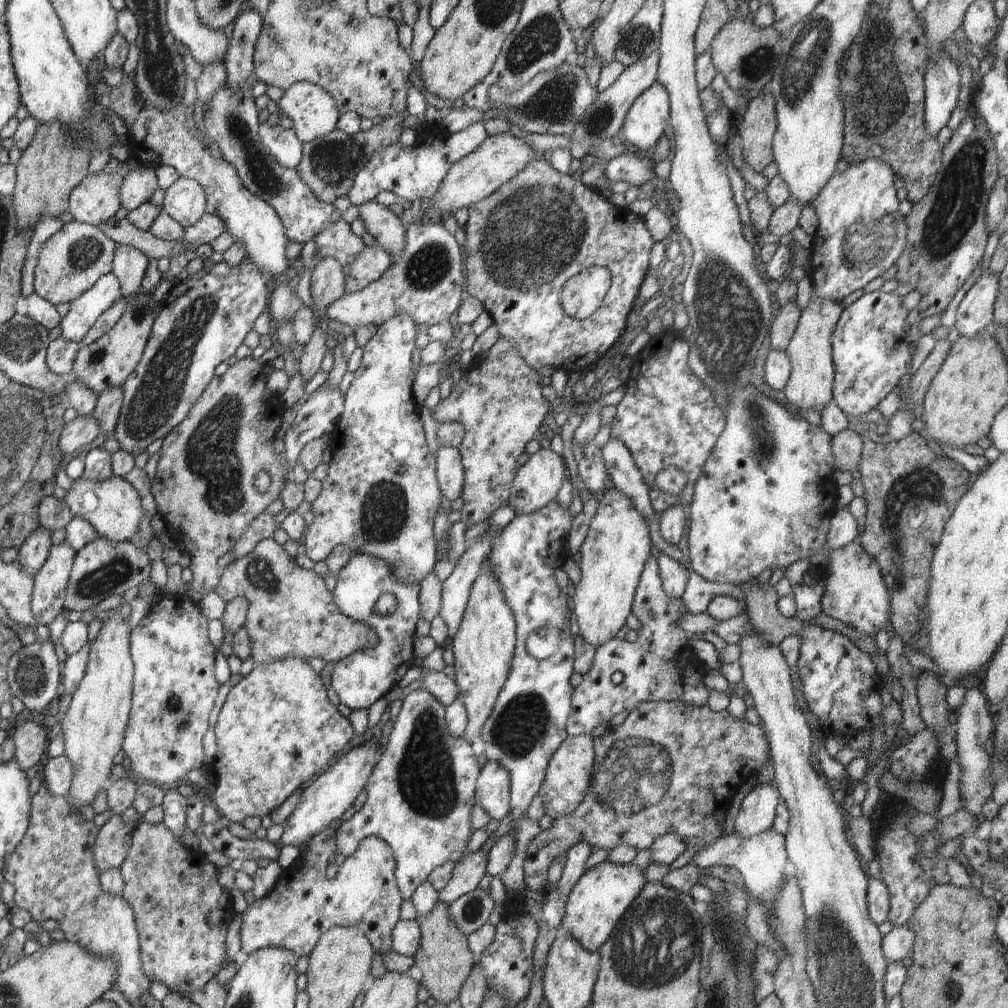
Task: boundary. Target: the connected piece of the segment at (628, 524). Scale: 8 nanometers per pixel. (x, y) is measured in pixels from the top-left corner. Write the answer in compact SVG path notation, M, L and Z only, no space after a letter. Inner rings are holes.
M616 488L598 494L599 505L581 547L581 582L573 597L580 634L594 648L616 637L631 613L635 592L646 561L651 556L652 540L647 520L635 504Z

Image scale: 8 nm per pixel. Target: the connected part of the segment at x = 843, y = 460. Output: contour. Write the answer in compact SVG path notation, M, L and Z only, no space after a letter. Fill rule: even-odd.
M844 429L833 436L832 452L834 470L856 470L858 468L864 437L852 429Z

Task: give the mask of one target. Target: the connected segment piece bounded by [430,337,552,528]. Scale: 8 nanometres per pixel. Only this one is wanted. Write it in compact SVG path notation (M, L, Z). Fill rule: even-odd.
M500 337L494 346L486 352L483 360L475 356L473 361L465 371L456 386L451 388L447 398L442 399L432 411L432 418L441 424L442 422L457 422L464 427L465 435L462 442L457 446L461 456L462 466L465 474L465 481L462 489L462 500L464 505L461 509L461 520L469 524L469 528L489 520L490 515L501 506L508 505L512 481L516 476L516 461L524 452L524 447L530 440L536 438L546 414L552 408L552 404L545 399L541 393L541 376L535 368L528 366L526 361L520 356L516 345L509 339Z

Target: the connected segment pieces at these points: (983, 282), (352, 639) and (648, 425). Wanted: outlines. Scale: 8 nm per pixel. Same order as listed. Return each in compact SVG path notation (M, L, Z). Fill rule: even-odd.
M990 269L984 270L956 309L955 327L960 335L973 337L981 330L992 327L998 291L999 276Z
M272 538L261 540L246 556L233 560L224 570L215 592L228 602L237 596L248 601L246 622L254 664L302 657L338 662L349 654L377 643L377 634L368 625L353 621L339 611L324 578L299 567L282 545Z
M667 329L651 337L648 345L632 360L628 386L624 397L616 406L617 412L611 421L611 436L621 440L628 448L649 488L648 496L652 508L659 514L671 506L685 507L692 502L695 482L725 427L726 415L714 401L711 390L692 372L688 357L689 344L682 336L682 331ZM670 466L687 474L687 483L683 491L677 495L661 491L655 483L656 475Z

